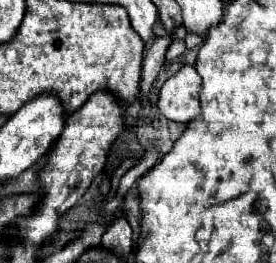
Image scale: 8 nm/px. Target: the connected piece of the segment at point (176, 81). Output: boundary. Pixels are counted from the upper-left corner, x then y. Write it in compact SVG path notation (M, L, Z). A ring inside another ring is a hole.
M183 66L159 92L159 110L167 120L191 122L201 114L201 76L193 66Z

